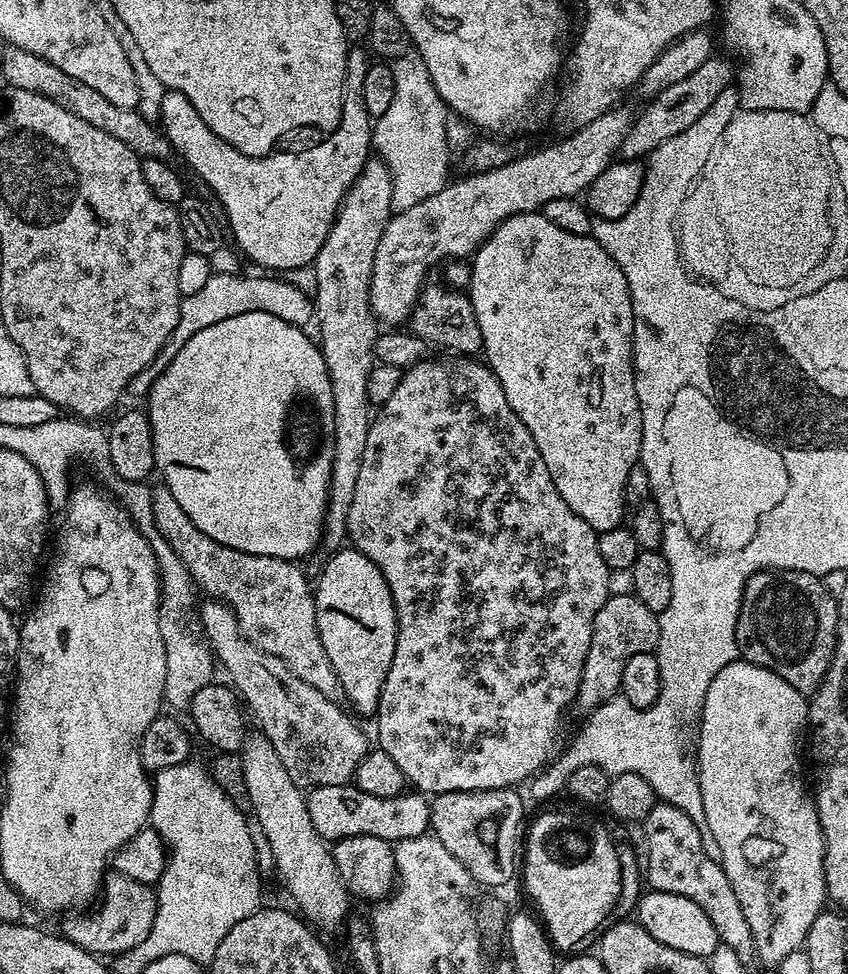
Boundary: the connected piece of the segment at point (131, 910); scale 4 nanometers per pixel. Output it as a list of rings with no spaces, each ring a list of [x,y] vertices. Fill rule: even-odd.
[[[112,870],[104,877],[102,891],[95,907],[63,917],[62,934],[70,942],[74,942],[74,946],[82,946],[82,950],[95,952],[101,958],[120,956],[126,950],[134,950],[138,942],[146,942],[146,934],[150,934],[154,926],[155,913],[155,887]]]

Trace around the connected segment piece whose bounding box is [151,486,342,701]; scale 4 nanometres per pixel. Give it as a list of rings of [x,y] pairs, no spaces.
[[[153,487],[151,494],[158,530],[162,530],[162,538],[170,542],[174,554],[178,554],[186,570],[190,570],[192,583],[197,589],[205,597],[220,600],[234,610],[234,618],[238,618],[242,634],[255,648],[278,658],[288,667],[288,672],[302,678],[306,686],[314,686],[314,690],[326,694],[326,698],[339,701],[342,691],[338,674],[334,674],[334,666],[330,666],[326,646],[322,646],[322,638],[318,634],[314,588],[304,577],[301,565],[222,546],[222,542],[214,542],[214,538],[202,534],[202,530],[190,522],[186,510],[178,506],[168,488]]]

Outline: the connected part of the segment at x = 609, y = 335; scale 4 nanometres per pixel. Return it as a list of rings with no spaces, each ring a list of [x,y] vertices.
[[[523,212],[506,218],[484,239],[483,244],[471,257],[470,263],[472,263],[470,295],[474,314],[478,318],[478,330],[482,330],[483,359],[498,378],[506,394],[506,402],[510,402],[514,414],[518,414],[526,430],[530,430],[538,446],[538,454],[542,454],[542,462],[546,462],[546,470],[550,470],[550,478],[554,478],[554,486],[558,486],[558,494],[562,494],[566,506],[570,506],[570,510],[574,510],[574,514],[578,514],[578,518],[586,521],[598,534],[621,527],[623,520],[620,519],[623,516],[625,519],[626,516],[624,503],[626,474],[630,474],[630,470],[639,461],[642,446],[642,414],[636,393],[636,367],[632,365],[634,310],[626,274],[622,274],[618,262],[614,262],[614,258],[610,258],[610,254],[606,254],[606,250],[602,250],[602,246],[590,234],[584,233],[583,236],[580,232],[571,232],[570,229],[547,220],[540,212]]]

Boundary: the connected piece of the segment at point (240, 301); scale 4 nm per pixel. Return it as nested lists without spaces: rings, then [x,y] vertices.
[[[213,273],[210,281],[206,282],[206,286],[202,290],[181,297],[178,326],[174,326],[171,341],[165,344],[163,350],[156,355],[154,362],[150,366],[146,366],[146,370],[139,372],[128,383],[126,392],[129,397],[131,395],[143,397],[147,393],[153,377],[162,370],[166,370],[166,366],[170,366],[170,362],[174,362],[174,354],[178,354],[178,350],[182,350],[182,346],[186,346],[186,342],[194,334],[198,334],[200,330],[212,326],[215,322],[237,317],[238,314],[268,313],[276,318],[281,318],[290,325],[298,325],[303,328],[311,325],[315,317],[315,305],[307,293],[298,289],[287,279],[272,274],[260,274],[264,276],[254,277],[244,275],[239,273]]]

